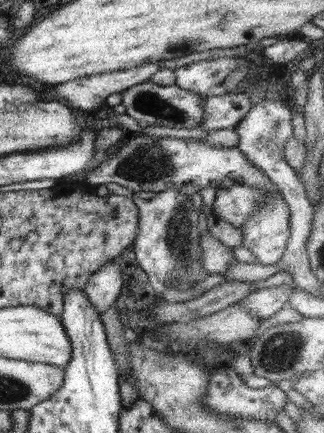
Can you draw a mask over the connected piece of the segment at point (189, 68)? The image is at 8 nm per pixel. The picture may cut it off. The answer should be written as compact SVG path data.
M225 57L212 61L195 61L195 63L177 67L173 70L176 78L175 85L180 89L206 96L211 87L221 86L227 76L233 70L238 69L239 64L247 67L248 63L246 57L230 59Z

